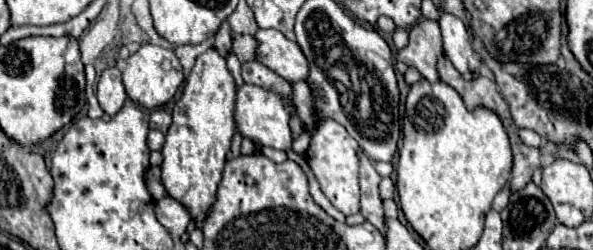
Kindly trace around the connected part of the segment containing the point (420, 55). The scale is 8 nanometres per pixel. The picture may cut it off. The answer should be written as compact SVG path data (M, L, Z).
M420 18L410 28L408 46L396 52L396 60L416 68L428 82L440 80L436 74L436 58L442 54L442 38L436 20Z

